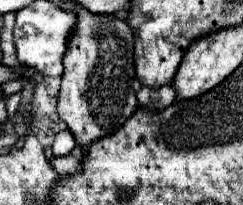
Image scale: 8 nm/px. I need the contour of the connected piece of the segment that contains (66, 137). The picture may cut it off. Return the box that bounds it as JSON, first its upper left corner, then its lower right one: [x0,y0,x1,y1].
[53,132,75,156]

